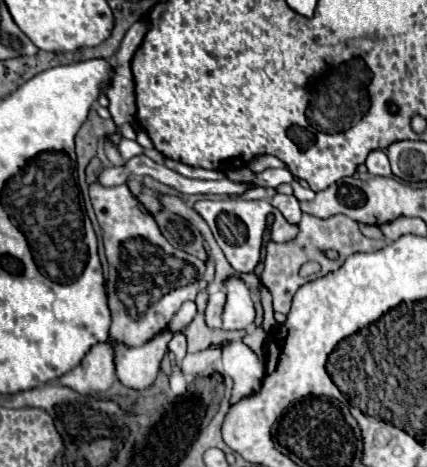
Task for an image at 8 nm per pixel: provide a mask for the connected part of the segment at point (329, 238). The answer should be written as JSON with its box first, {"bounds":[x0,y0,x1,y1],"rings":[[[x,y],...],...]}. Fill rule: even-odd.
{"bounds":[260,214,386,314],"rings":[[[302,214],[302,220],[298,224],[298,234],[296,238],[288,240],[288,242],[268,242],[266,248],[264,248],[264,272],[260,276],[262,284],[270,290],[272,298],[274,298],[274,310],[276,312],[282,312],[286,314],[290,310],[290,302],[296,294],[296,290],[308,282],[308,280],[314,280],[314,278],[320,278],[336,268],[340,268],[340,264],[346,260],[346,256],[350,256],[352,252],[374,252],[374,250],[380,250],[386,246],[386,240],[372,240],[372,238],[366,238],[360,228],[358,228],[358,222],[354,222],[352,218],[344,216],[344,214],[336,214],[336,216],[330,216],[326,220],[322,218],[316,218],[312,214]],[[324,250],[336,250],[338,252],[338,258],[336,260],[328,260],[322,252]],[[308,260],[314,260],[320,264],[320,274],[318,276],[310,276],[310,278],[300,278],[298,276],[298,270],[304,262]]]}

